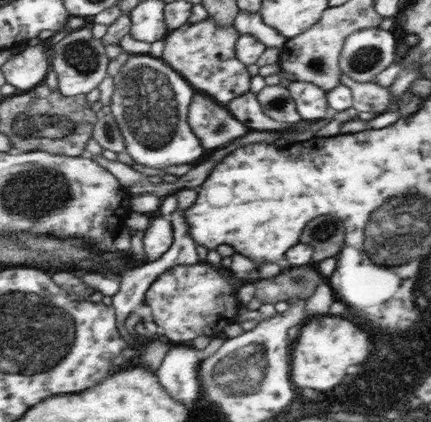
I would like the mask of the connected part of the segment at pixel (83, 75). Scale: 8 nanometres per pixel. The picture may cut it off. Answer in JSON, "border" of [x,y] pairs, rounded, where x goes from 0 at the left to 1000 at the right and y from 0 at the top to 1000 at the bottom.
{"border":[[[188,64],[160,76],[135,102],[116,111],[118,166],[137,175],[137,209],[148,227],[179,230],[202,225],[248,185],[253,137],[239,95],[216,81],[211,66]]]}

